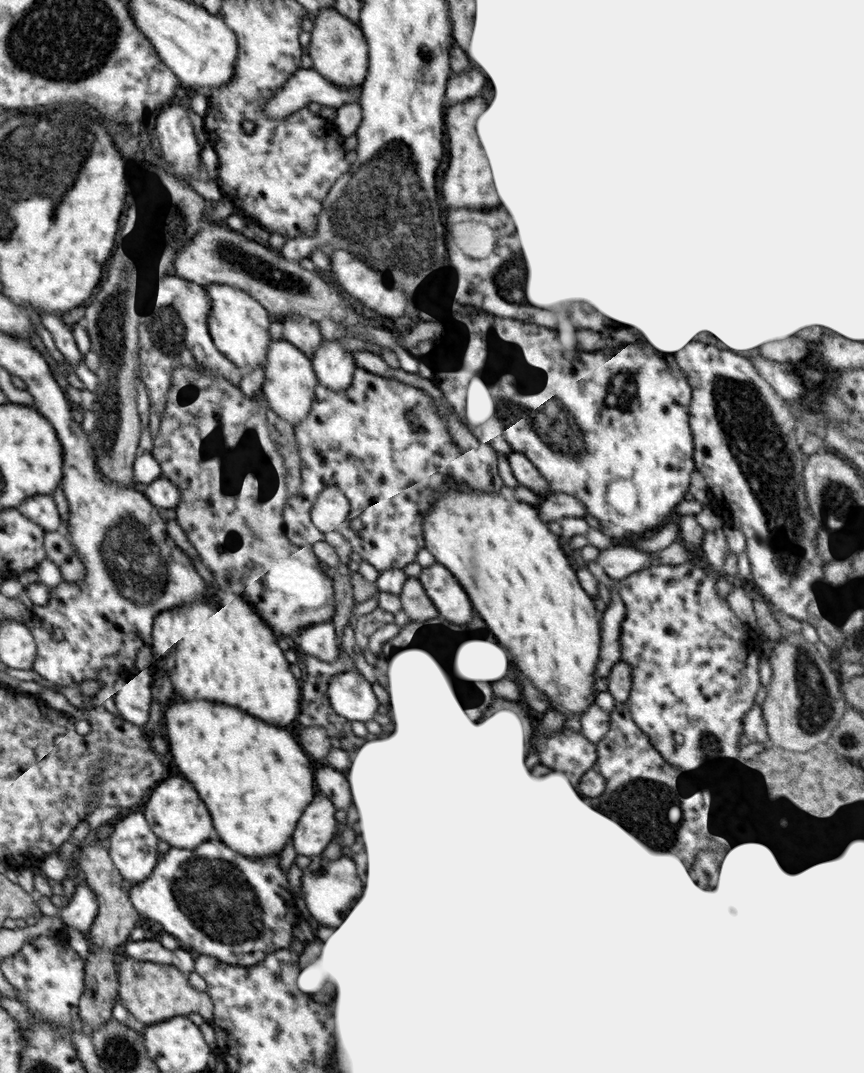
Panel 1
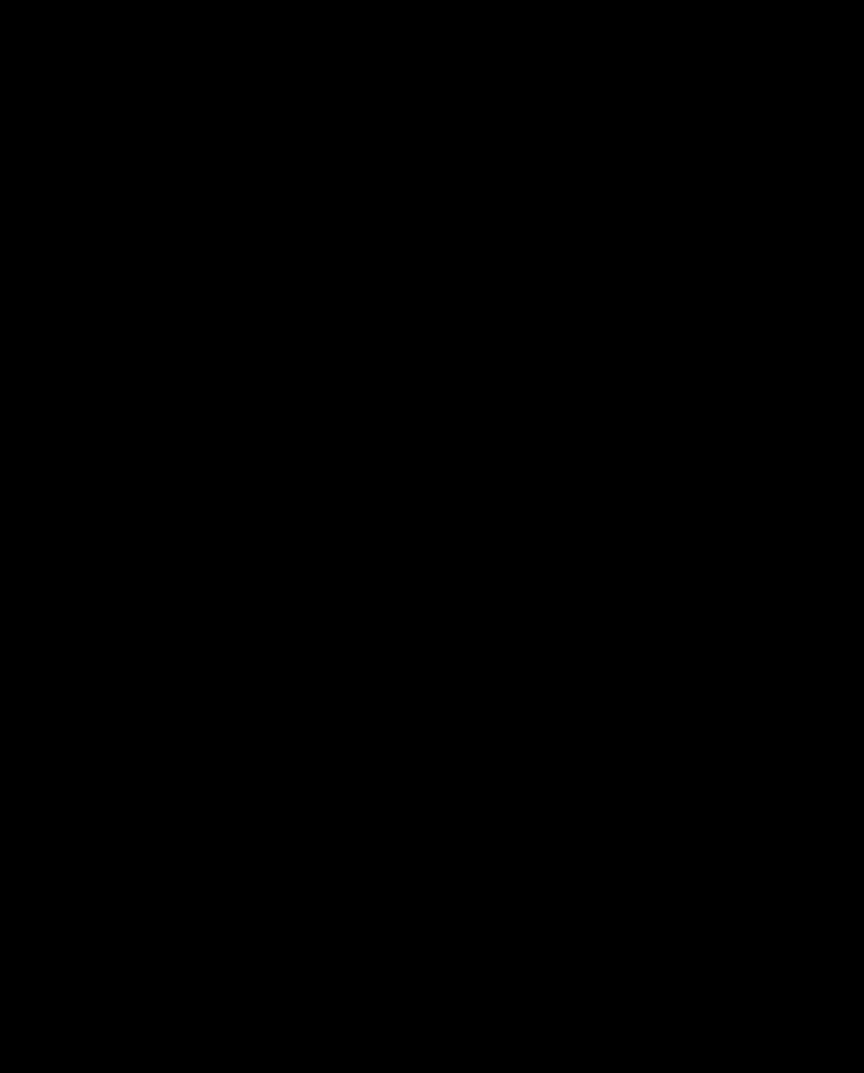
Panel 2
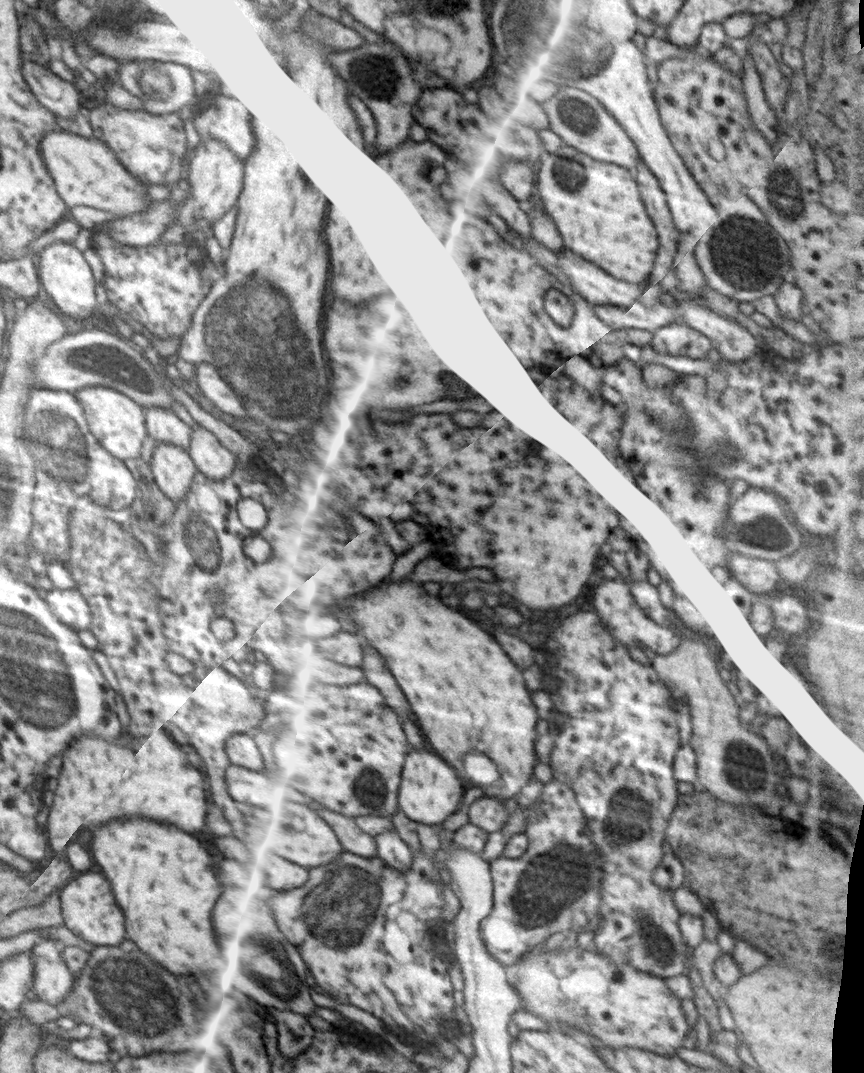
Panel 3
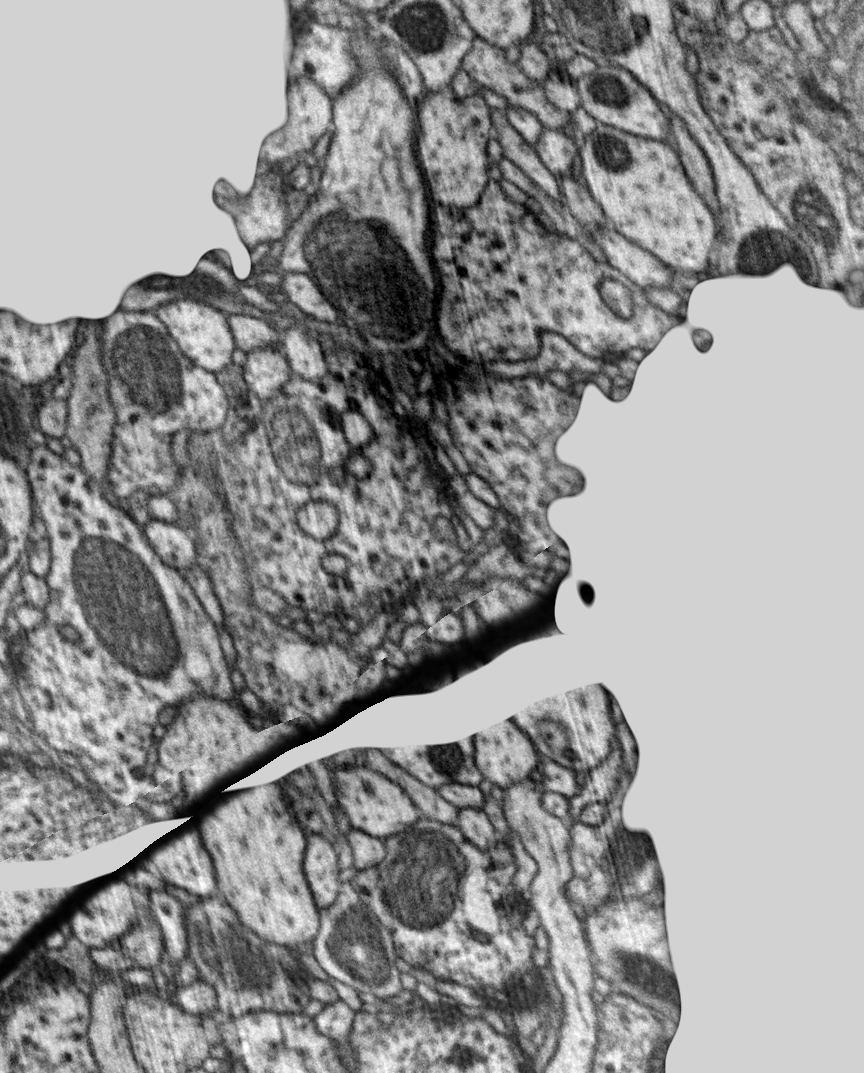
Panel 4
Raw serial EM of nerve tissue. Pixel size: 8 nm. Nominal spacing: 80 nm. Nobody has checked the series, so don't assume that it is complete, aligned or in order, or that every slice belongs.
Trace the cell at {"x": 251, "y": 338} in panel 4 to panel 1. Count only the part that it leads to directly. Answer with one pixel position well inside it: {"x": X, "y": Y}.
{"x": 303, "y": 332}

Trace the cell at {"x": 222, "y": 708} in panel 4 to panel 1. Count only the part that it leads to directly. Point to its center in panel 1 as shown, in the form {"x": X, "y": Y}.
{"x": 225, "y": 654}

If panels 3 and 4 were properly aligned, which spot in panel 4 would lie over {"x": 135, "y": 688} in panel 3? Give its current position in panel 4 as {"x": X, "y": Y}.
{"x": 239, "y": 631}

